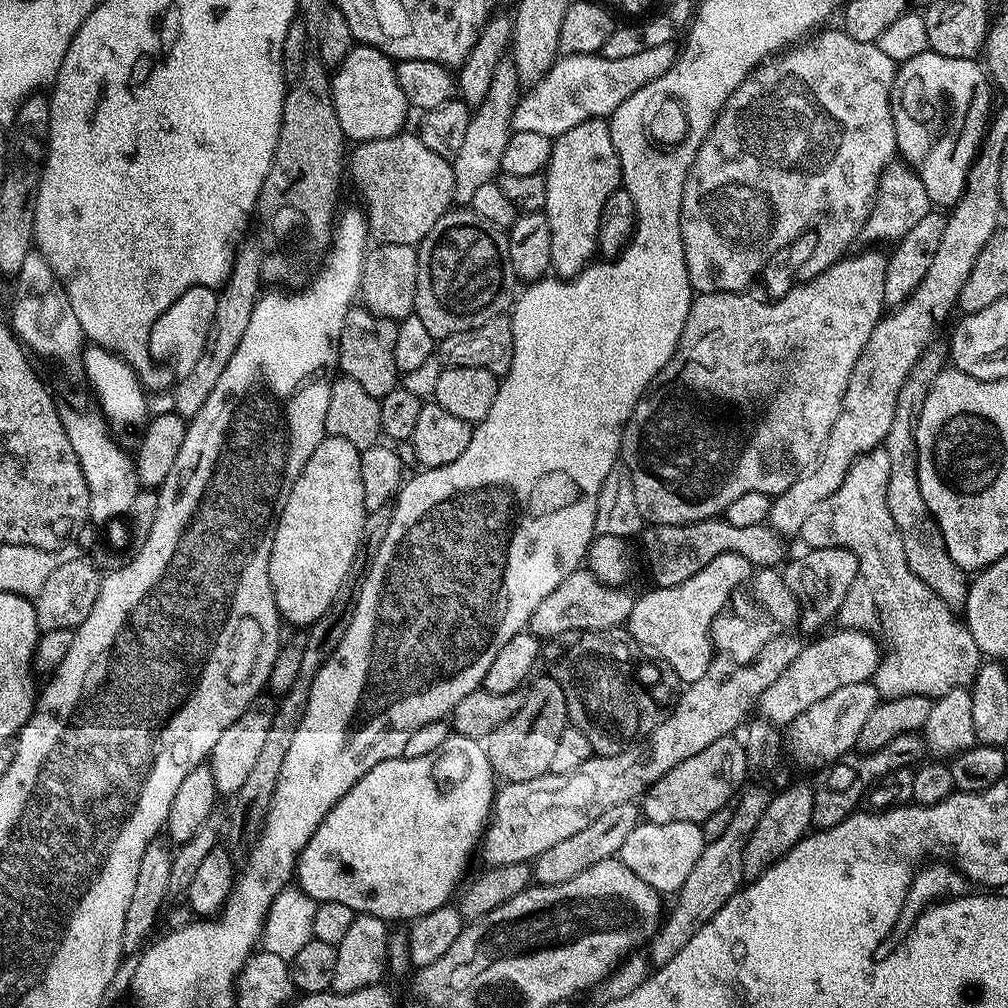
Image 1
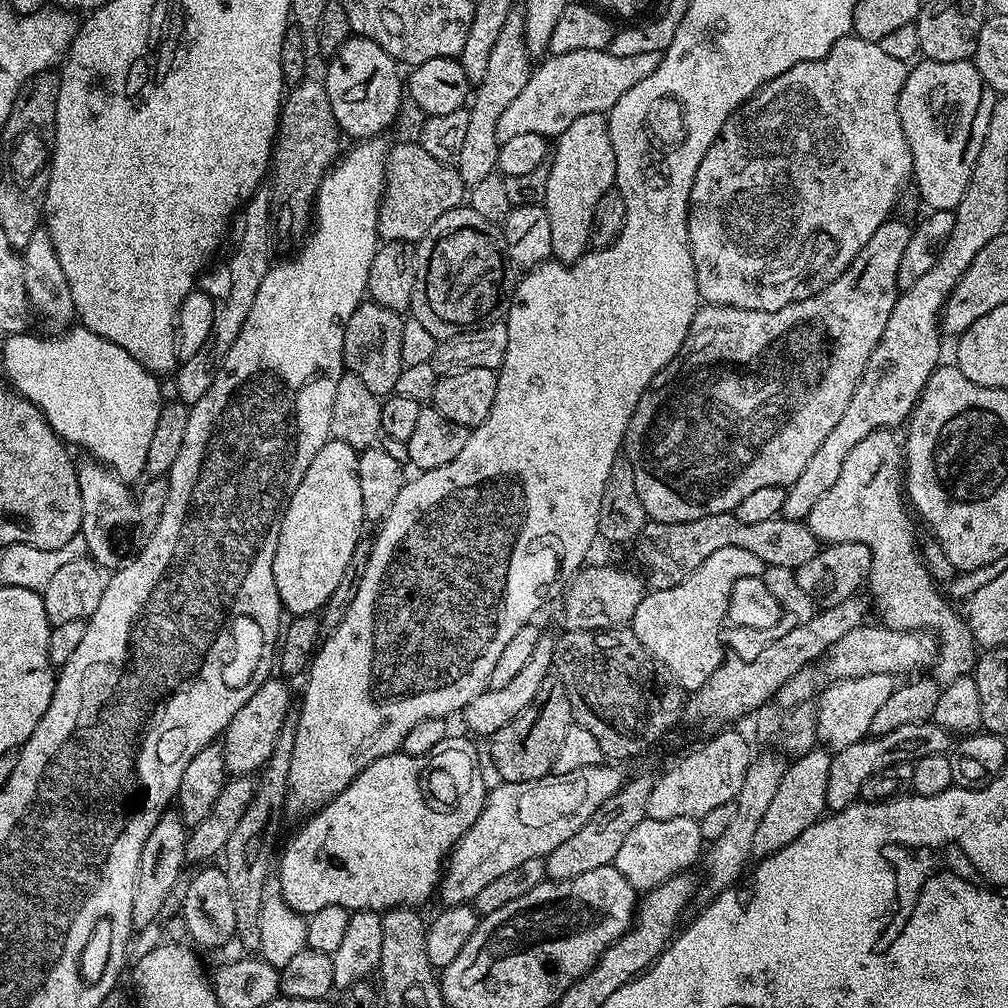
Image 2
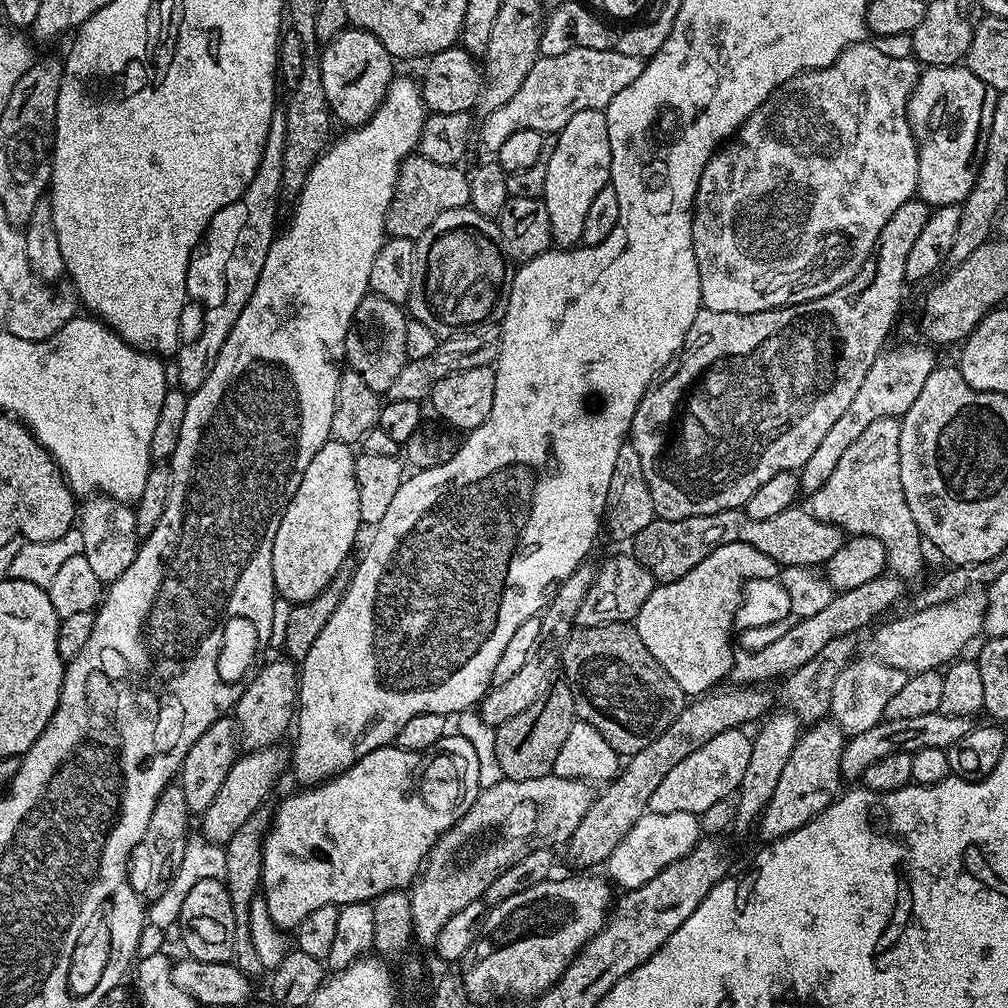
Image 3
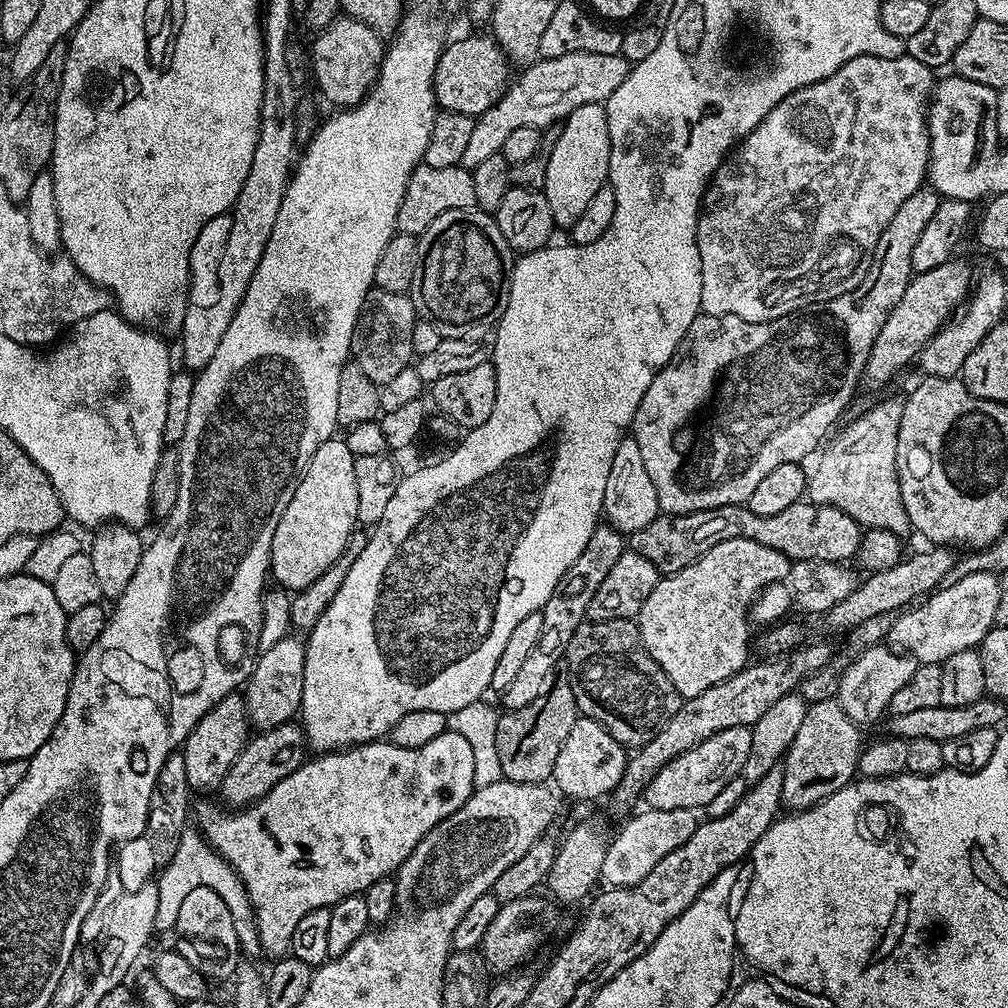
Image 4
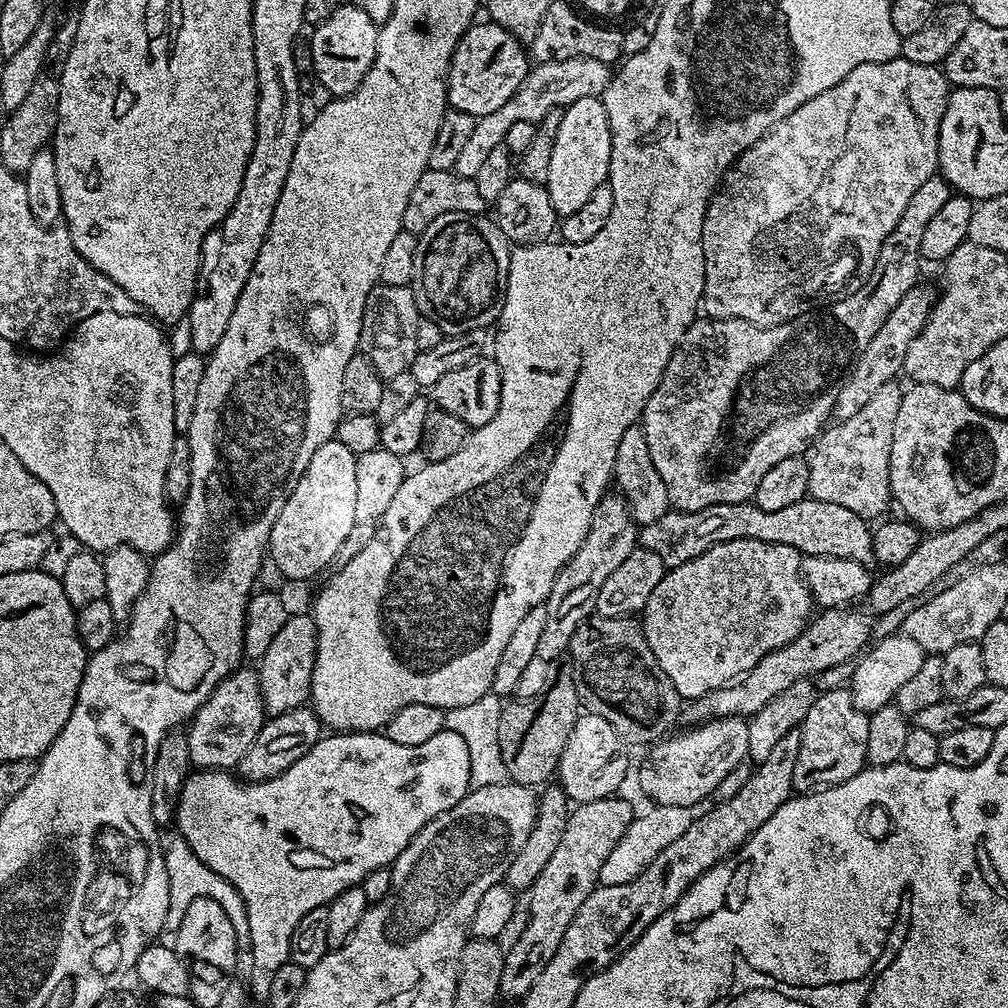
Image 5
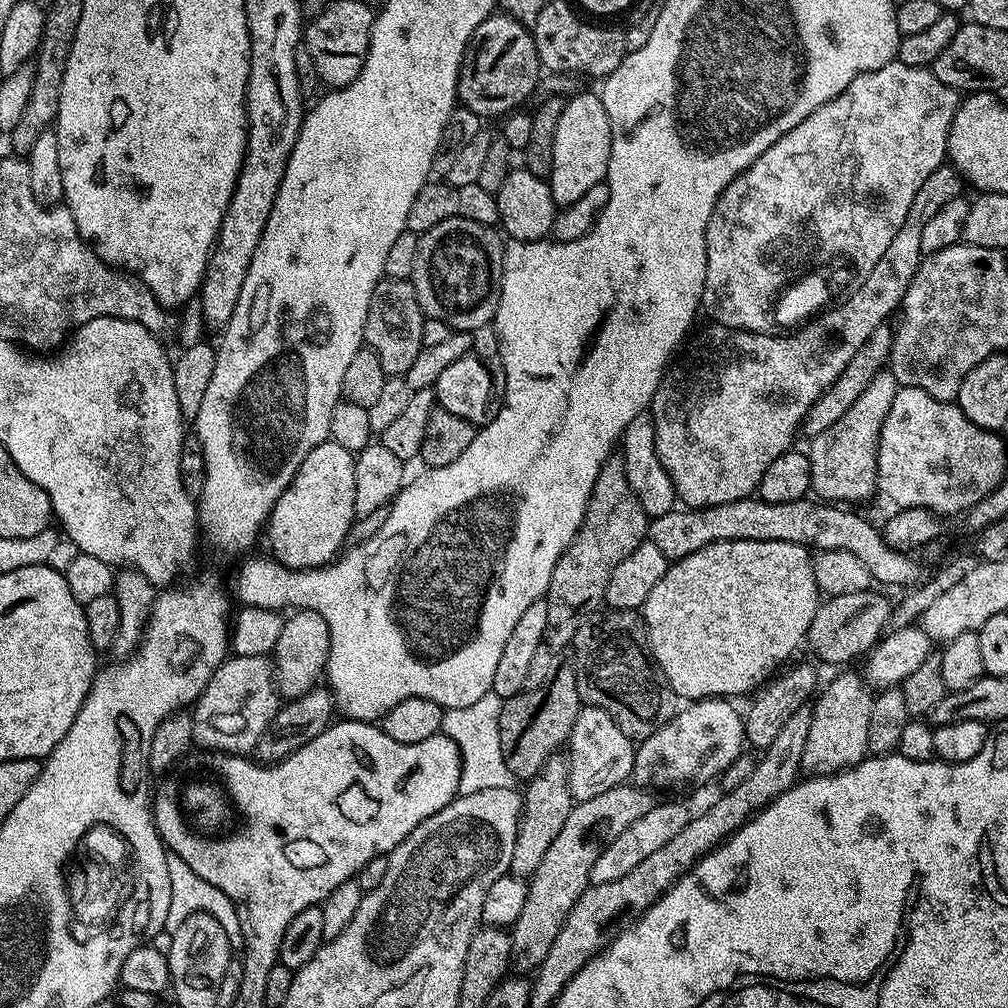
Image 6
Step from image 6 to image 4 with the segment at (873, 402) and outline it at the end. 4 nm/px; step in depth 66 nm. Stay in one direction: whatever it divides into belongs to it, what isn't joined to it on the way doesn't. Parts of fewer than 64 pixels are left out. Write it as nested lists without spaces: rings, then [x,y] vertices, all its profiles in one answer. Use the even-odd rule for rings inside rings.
[[[899,399],[880,400],[857,420],[850,421],[844,429],[841,427],[840,436],[833,435],[832,445],[830,440],[815,457],[816,473],[813,471],[809,475],[807,499],[811,503],[828,504],[850,514],[850,518],[865,529],[885,528],[891,532],[907,533],[910,525],[896,478],[898,426],[902,422],[903,409]]]

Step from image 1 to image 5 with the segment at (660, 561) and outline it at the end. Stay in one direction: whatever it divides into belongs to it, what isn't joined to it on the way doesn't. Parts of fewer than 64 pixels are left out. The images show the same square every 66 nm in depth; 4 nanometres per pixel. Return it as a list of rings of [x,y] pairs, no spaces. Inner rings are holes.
[[[805,498],[785,506],[783,510],[762,510],[755,502],[742,504],[719,504],[702,510],[677,512],[669,510],[655,522],[643,525],[638,532],[641,547],[652,549],[662,559],[665,569],[677,568],[684,562],[700,557],[706,550],[722,542],[757,540],[782,546],[794,546],[805,556],[833,556],[850,558],[869,566],[877,563],[878,557],[872,544],[873,529],[863,516],[846,510],[834,502],[822,502]]]

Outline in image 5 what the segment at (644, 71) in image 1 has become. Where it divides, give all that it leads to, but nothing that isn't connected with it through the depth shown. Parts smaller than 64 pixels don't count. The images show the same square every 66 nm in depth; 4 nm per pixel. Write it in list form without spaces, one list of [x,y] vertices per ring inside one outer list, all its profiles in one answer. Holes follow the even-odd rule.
[[[594,59],[559,60],[549,64],[536,64],[529,71],[518,94],[514,98],[510,98],[510,102],[506,102],[506,106],[494,110],[494,114],[486,114],[477,119],[470,139],[467,140],[459,154],[454,169],[456,175],[466,180],[475,178],[478,169],[482,167],[482,162],[486,162],[487,156],[490,155],[490,150],[494,150],[494,146],[504,143],[506,130],[510,130],[510,126],[514,126],[514,122],[530,122],[535,125],[554,108],[565,109],[569,104],[578,102],[580,98],[600,96],[609,79],[609,65]]]

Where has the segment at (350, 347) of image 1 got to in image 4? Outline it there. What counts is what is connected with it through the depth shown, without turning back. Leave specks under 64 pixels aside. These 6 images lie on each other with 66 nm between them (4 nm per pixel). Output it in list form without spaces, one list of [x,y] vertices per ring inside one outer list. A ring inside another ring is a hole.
[[[375,286],[366,294],[364,309],[360,312],[356,333],[352,336],[351,355],[354,363],[362,366],[362,372],[378,386],[390,382],[390,378],[402,374],[402,370],[413,363],[412,343],[417,319],[411,295],[382,290]]]

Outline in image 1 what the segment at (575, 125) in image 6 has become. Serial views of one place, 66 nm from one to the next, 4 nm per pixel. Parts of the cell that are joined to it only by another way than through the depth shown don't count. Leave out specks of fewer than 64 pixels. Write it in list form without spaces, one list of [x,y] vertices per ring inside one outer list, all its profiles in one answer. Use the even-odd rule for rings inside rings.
[[[604,118],[578,122],[578,126],[555,137],[552,145],[552,156],[548,159],[546,169],[546,202],[542,211],[550,226],[551,271],[560,278],[576,276],[593,259],[597,251],[596,235],[602,206],[606,206],[606,198],[610,198],[610,194],[614,194],[622,184],[620,159],[614,150],[614,142],[610,138],[608,126],[609,121]]]

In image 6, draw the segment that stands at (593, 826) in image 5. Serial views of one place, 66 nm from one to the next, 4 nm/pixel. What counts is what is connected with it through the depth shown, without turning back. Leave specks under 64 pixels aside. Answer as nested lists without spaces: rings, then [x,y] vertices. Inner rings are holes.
[[[623,784],[598,794],[597,798],[582,800],[573,805],[561,833],[546,850],[535,874],[529,877],[526,904],[511,927],[513,961],[517,971],[535,971],[545,960],[551,943],[566,920],[566,914],[591,885],[589,876],[594,862],[619,834],[624,833],[638,818],[654,808],[658,802],[654,796],[655,793],[649,789]]]

